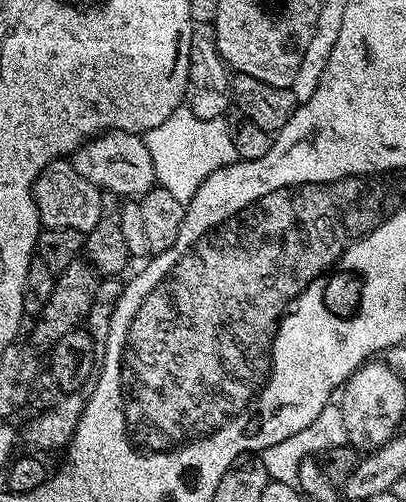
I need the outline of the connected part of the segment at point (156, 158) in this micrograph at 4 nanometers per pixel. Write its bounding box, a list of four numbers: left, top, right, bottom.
[143,105,238,203]

